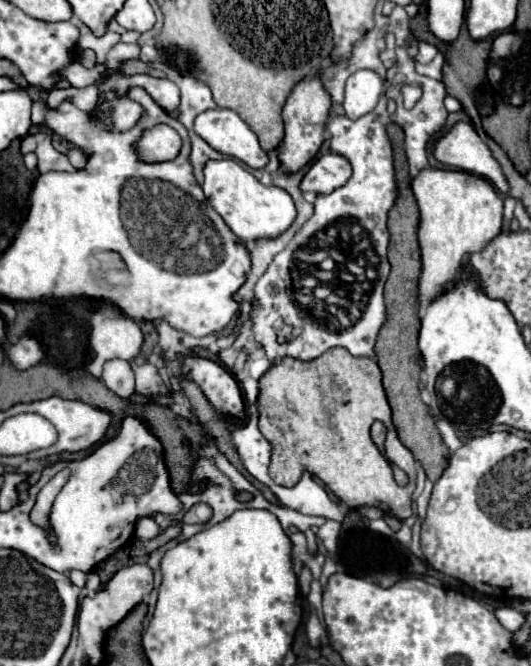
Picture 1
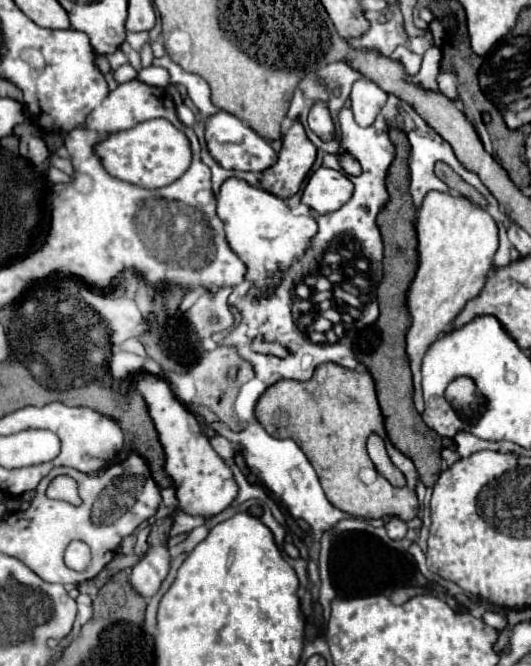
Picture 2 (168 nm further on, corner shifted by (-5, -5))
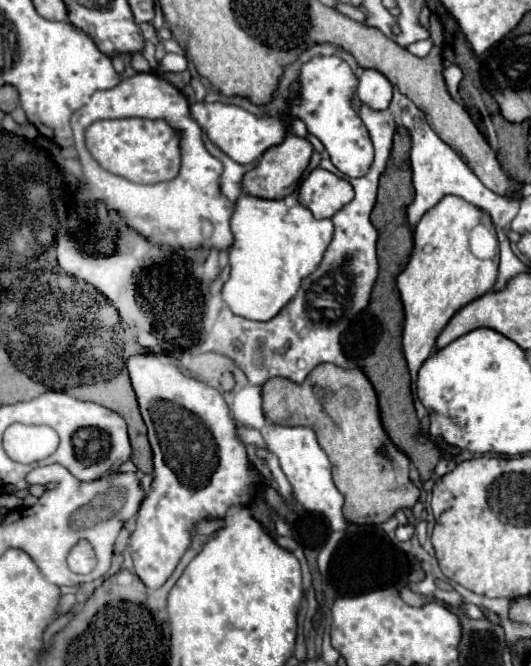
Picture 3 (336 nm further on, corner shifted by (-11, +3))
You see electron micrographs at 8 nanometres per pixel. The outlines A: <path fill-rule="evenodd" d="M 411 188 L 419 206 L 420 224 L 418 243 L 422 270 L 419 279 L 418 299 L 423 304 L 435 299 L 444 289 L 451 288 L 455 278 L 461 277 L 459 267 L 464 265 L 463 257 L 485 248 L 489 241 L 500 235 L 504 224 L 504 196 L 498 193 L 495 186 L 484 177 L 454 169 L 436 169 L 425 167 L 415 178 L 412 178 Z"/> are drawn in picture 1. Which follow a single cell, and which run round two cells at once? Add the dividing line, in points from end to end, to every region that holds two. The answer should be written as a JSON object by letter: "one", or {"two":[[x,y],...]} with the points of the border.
{"A":"one"}

